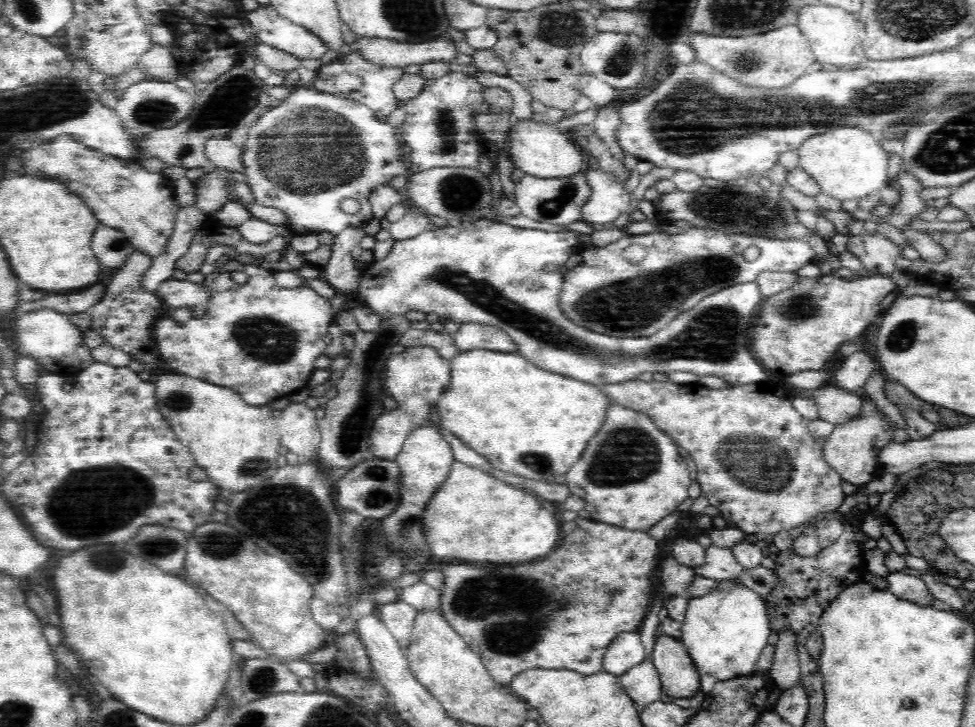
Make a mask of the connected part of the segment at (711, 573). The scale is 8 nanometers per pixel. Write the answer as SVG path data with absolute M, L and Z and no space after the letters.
M712 545L707 548L703 563L694 570L698 576L722 581L740 577L743 568L734 556L733 549Z

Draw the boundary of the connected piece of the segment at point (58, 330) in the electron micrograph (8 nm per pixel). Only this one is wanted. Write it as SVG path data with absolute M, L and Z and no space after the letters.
M35 309L35 312L22 314L14 328L18 329L18 352L25 352L26 356L34 356L42 369L58 378L66 375L68 368L81 367L83 370L95 361L92 352L84 343L81 329L74 325L65 313L54 309Z

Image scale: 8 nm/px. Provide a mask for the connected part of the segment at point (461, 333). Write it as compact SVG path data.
M464 324L454 335L454 345L459 352L474 349L514 352L516 344L506 333L488 325Z

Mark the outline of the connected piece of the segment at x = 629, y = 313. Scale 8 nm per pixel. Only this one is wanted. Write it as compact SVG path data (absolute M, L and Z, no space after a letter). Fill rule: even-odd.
M690 227L689 230L680 231L678 234L670 234L662 231L654 231L650 234L639 234L639 235L624 235L620 240L616 242L607 244L606 246L600 247L586 247L584 248L584 260L578 268L574 270L568 270L568 276L563 278L562 276L562 288L559 289L558 302L559 307L562 309L562 313L571 321L574 322L577 326L582 328L587 328L591 332L607 335L613 338L639 338L639 337L648 337L653 336L656 332L659 332L660 329L666 327L672 320L675 320L680 313L687 312L699 304L702 298L710 296L711 293L718 292L722 288L728 288L728 286L734 286L737 284L744 284L744 282L755 282L758 274L760 272L772 272L772 270L779 270L780 272L794 272L797 273L802 266L806 266L808 262L815 262L815 252L814 249L810 246L810 243L806 239L771 239L768 237L752 236L752 235L743 235L740 233L728 233L722 232L720 230L712 228L700 228L700 227ZM632 244L642 244L646 248L646 258L638 264L632 264L630 260L626 260L622 254L628 246ZM748 248L758 248L760 254L756 256L755 260L751 262L744 258L744 252Z

